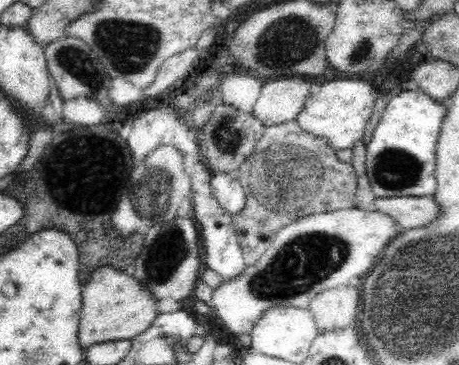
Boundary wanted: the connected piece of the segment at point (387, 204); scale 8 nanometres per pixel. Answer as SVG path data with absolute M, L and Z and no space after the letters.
M376 197L372 209L390 217L401 232L427 225L437 215L432 197Z

